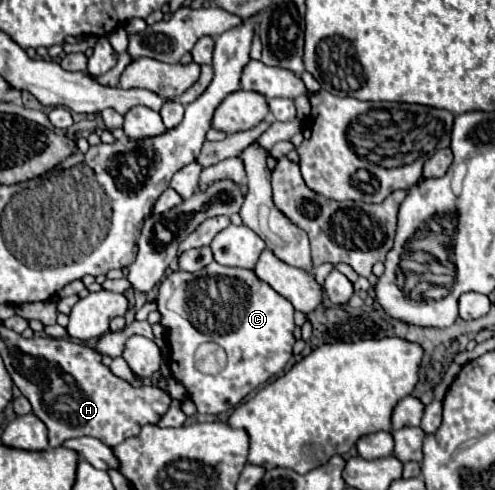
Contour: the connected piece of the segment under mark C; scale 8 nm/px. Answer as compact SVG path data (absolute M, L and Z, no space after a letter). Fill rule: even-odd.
M218 262L208 264L196 274L188 274L184 270L176 270L158 288L156 296L158 312L162 314L160 324L166 330L168 344L170 344L170 370L172 376L186 388L188 398L196 404L200 414L220 414L226 410L232 410L238 406L252 390L256 390L266 380L274 378L276 374L282 374L284 366L292 358L292 346L294 346L294 308L284 300L276 290L268 288L252 270L246 268L230 268L222 266ZM204 342L216 342L226 350L228 364L226 368L216 374L208 376L196 370L194 366L194 352Z

